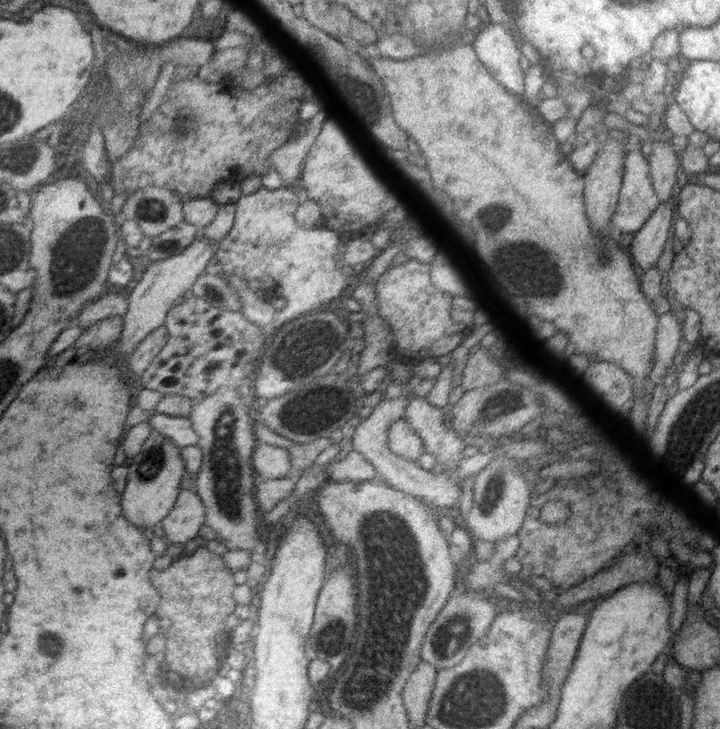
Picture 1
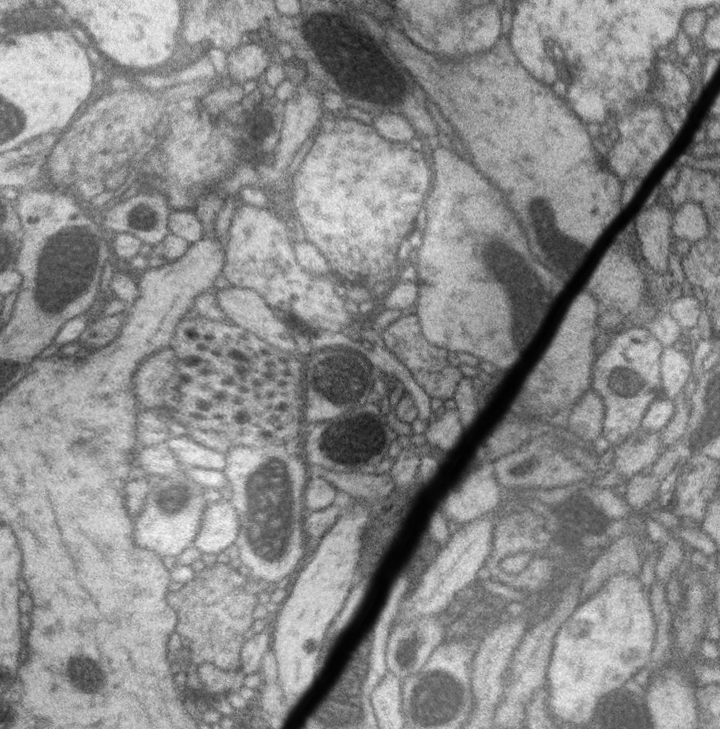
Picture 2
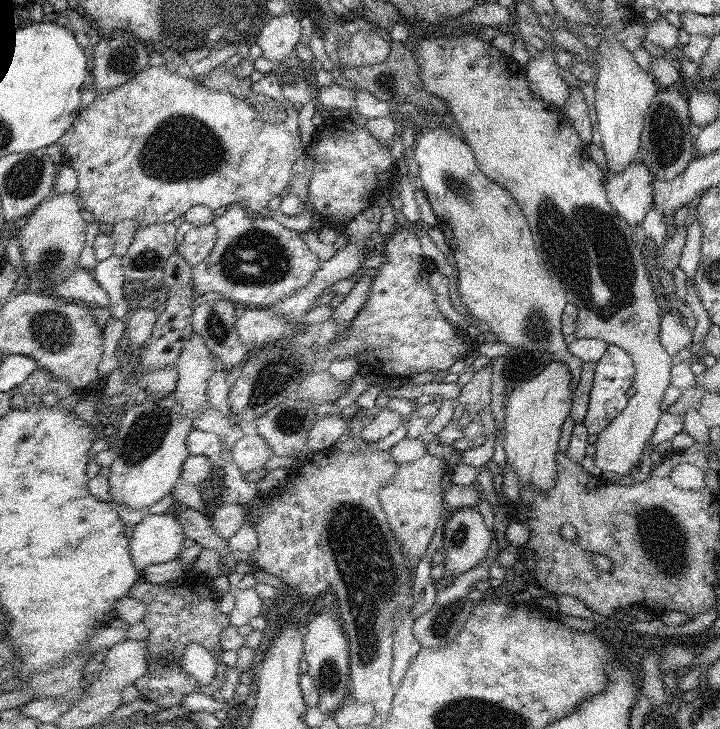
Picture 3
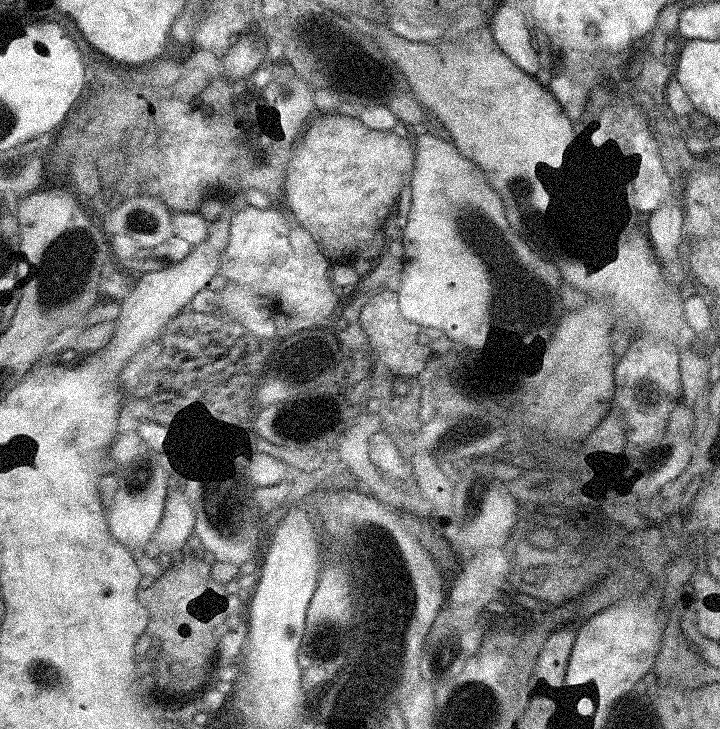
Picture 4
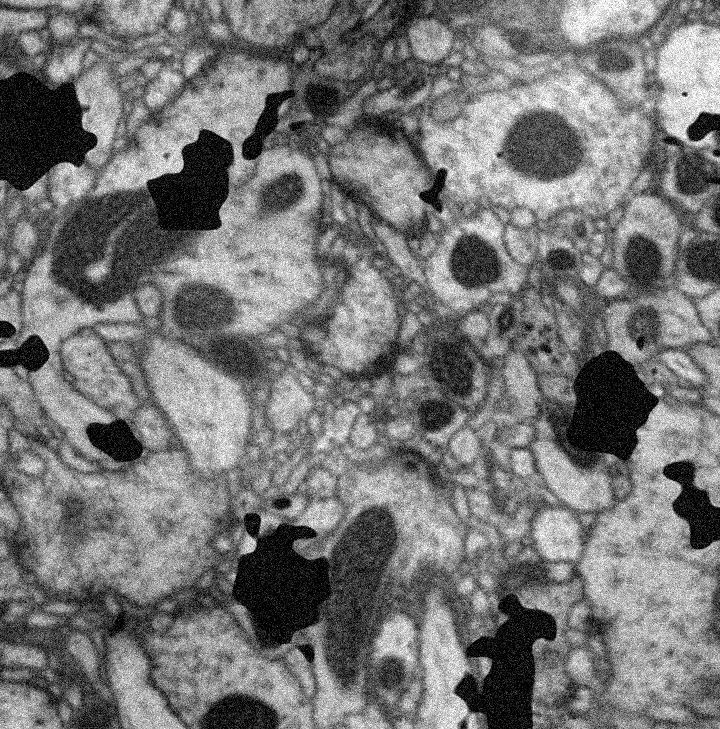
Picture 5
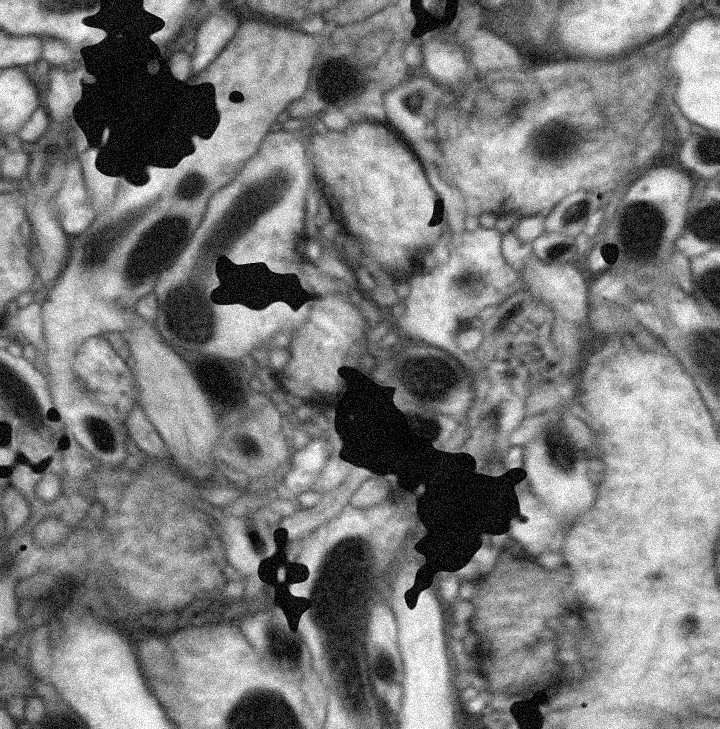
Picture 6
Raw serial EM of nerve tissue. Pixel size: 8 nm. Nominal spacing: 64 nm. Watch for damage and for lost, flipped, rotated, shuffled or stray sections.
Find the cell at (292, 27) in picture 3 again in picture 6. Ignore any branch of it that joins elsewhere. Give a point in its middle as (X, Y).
(444, 64)

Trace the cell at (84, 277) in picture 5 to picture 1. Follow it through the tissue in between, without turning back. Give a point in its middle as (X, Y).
(489, 149)

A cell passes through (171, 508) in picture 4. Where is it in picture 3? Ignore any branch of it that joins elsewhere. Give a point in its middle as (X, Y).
(157, 536)

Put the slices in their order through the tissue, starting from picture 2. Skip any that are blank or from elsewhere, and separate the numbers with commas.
2, 4, 1, 6, 5, 3

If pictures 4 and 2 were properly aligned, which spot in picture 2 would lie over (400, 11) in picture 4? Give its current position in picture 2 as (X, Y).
(416, 20)

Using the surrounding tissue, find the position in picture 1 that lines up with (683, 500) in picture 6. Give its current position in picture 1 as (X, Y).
(34, 510)

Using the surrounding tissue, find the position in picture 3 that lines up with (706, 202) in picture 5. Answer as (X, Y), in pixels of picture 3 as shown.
(1, 206)

